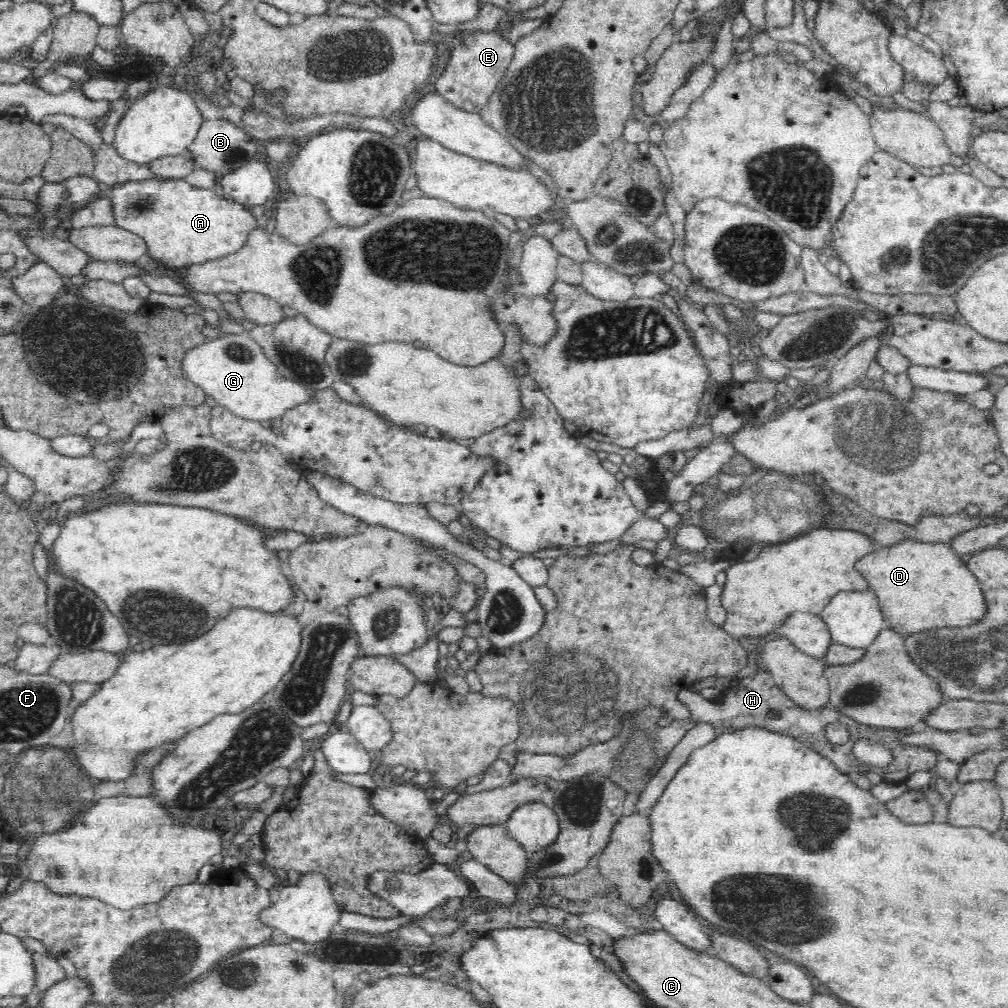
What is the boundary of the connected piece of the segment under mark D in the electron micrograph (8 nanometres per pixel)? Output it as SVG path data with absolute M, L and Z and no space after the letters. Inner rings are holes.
M908 538L904 542L890 544L888 548L882 546L874 552L863 554L853 565L854 570L864 577L868 588L878 599L880 612L887 625L903 636L918 631L924 632L924 630L929 630L930 626L971 625L985 611L984 599L976 577L965 567L961 556L942 542L935 544Z

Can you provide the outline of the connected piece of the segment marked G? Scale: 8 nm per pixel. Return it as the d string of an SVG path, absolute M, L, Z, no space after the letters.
M249 332L204 339L198 345L183 350L180 353L179 374L203 395L211 396L216 406L226 408L235 416L261 422L281 419L286 410L313 400L317 395L314 386L309 387L282 376Z

